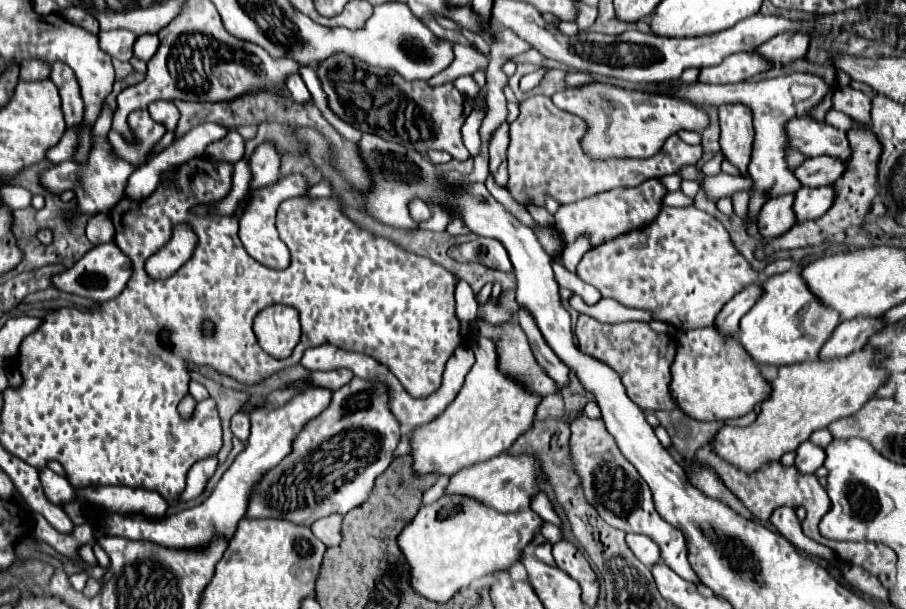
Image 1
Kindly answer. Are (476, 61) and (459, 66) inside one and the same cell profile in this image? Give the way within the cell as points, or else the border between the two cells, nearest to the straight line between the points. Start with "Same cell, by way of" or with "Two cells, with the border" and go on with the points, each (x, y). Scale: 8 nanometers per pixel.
Same cell, by way of (463, 67)

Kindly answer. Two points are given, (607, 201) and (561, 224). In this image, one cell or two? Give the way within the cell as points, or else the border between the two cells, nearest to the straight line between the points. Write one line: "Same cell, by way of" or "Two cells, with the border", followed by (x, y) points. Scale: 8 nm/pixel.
Same cell, by way of (597, 217)

